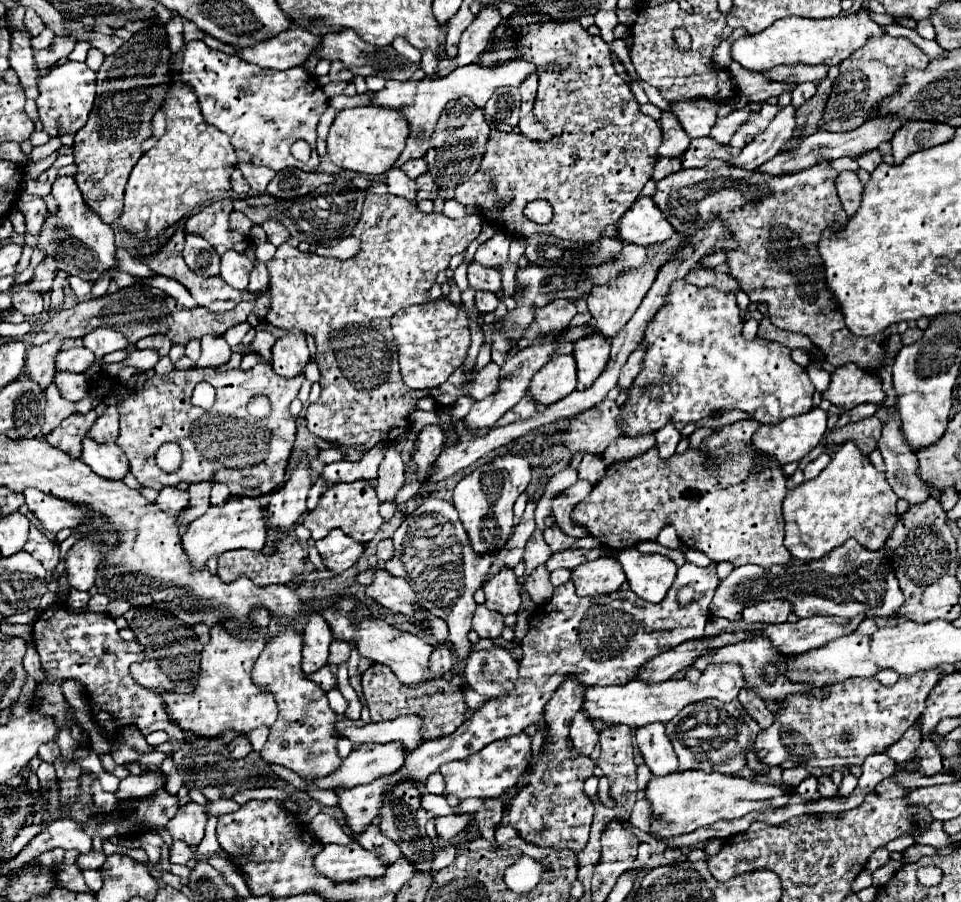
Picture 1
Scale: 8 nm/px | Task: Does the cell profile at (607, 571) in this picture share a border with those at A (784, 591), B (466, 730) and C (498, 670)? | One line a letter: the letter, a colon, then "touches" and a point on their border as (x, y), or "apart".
A: apart
B: touches (592, 595)
C: apart

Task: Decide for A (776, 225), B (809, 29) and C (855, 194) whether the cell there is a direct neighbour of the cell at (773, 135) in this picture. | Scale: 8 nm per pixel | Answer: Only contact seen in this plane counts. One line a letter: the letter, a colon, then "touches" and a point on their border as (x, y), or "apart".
A: touches (739, 167)
B: apart
C: apart

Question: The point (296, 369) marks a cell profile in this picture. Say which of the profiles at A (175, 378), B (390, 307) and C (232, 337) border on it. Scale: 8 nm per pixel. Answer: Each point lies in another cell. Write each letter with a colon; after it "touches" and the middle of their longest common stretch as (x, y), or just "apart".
A: touches (283, 376)
B: touches (297, 330)
C: apart

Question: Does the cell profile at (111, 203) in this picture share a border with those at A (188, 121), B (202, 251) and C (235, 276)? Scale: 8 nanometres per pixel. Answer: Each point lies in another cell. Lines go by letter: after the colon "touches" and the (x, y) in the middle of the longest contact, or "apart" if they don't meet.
A: touches (125, 186)
B: apart
C: apart

